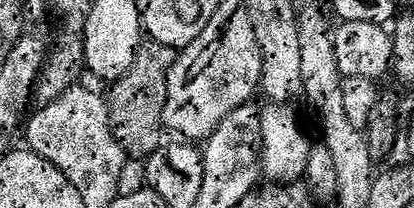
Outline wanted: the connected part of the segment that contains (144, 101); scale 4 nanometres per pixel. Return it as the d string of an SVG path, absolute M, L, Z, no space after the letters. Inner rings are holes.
M153 39L141 41L139 48L125 75L119 75L111 81L106 101L110 127L117 143L121 146L125 157L132 159L146 159L158 146L162 144L162 103L159 97L153 96L144 90L143 84L136 78L138 68L142 70L159 70L159 73L167 72L177 58L177 49L157 42Z

